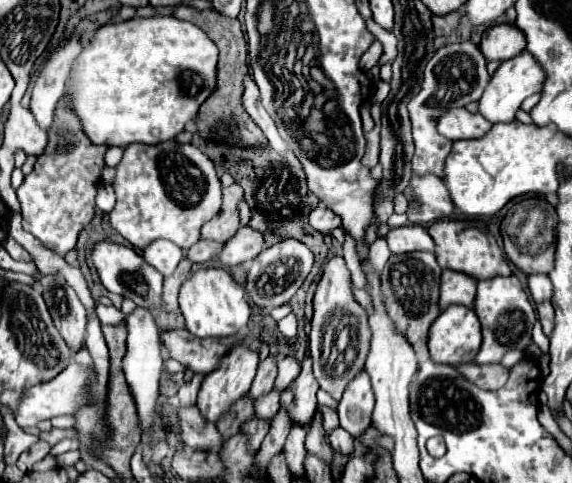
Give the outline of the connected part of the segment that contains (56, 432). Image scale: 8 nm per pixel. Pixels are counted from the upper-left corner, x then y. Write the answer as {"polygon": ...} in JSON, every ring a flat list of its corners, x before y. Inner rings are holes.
{"polygon":[[52,428,50,432,42,432,40,434,42,440,50,442,50,446,54,446,56,442,60,442,62,438,76,438,76,432,74,430,60,430,60,428]]}

